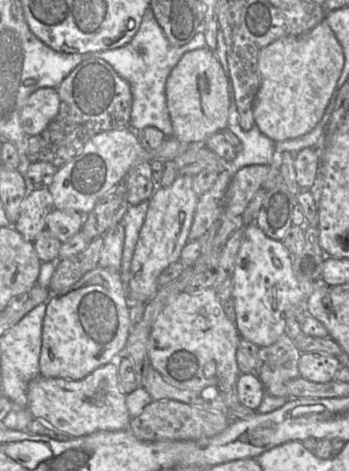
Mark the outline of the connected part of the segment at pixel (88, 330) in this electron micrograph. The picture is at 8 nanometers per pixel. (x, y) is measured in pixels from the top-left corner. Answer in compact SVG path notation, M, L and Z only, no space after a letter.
M97 266L72 286L51 294L43 320L39 375L81 380L124 354L132 323L120 272Z

